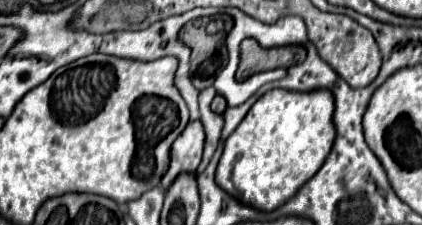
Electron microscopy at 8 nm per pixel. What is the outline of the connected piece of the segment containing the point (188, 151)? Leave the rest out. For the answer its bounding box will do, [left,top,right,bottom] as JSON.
[162,121,206,189]

